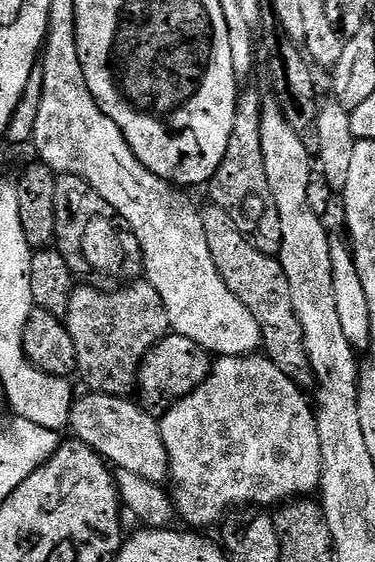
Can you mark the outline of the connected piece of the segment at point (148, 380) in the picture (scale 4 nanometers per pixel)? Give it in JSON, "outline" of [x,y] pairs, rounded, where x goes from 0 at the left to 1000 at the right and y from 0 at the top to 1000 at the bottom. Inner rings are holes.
{"outline":[[[453,593],[376,642],[376,660],[365,664],[360,689],[376,728],[411,740],[440,737],[469,715],[520,698],[520,690],[531,690],[557,674],[568,648],[571,639],[557,625],[520,612],[520,605],[499,605],[499,598]]]}

